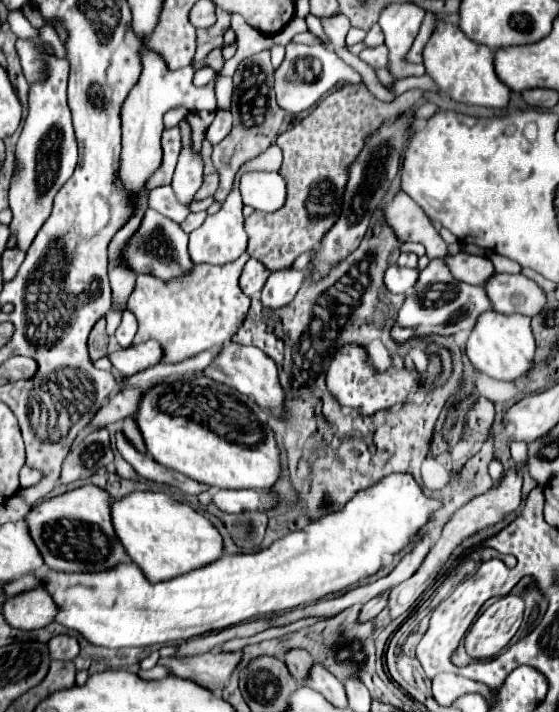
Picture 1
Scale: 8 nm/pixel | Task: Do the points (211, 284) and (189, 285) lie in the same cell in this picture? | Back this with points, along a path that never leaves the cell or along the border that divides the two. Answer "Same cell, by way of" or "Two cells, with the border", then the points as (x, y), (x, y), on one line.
Same cell, by way of (200, 288)

